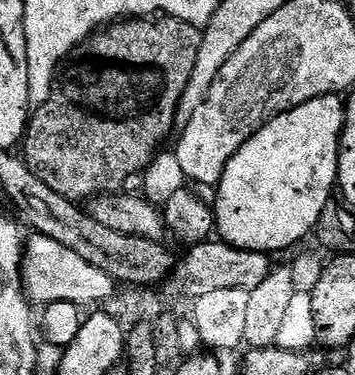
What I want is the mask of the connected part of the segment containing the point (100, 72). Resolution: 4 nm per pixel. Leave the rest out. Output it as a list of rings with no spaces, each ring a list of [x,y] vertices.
[[[167,16],[159,20],[125,20],[123,22],[114,22],[110,26],[103,27],[96,31],[79,51],[73,53],[61,65],[52,84],[52,91],[46,100],[46,104],[35,107],[31,111],[28,128],[24,132],[24,141],[22,143],[22,157],[25,164],[46,184],[46,188],[54,188],[58,196],[66,196],[74,203],[80,204],[85,200],[91,200],[100,197],[102,194],[114,194],[125,189],[124,186],[132,177],[143,175],[145,170],[156,155],[159,154],[164,145],[163,142],[171,136],[172,130],[177,129],[176,113],[178,104],[182,100],[182,92],[186,92],[186,84],[190,84],[190,76],[194,76],[194,64],[198,60],[198,48],[202,48],[202,30],[201,27],[192,26],[188,22],[179,22],[176,18]]]

